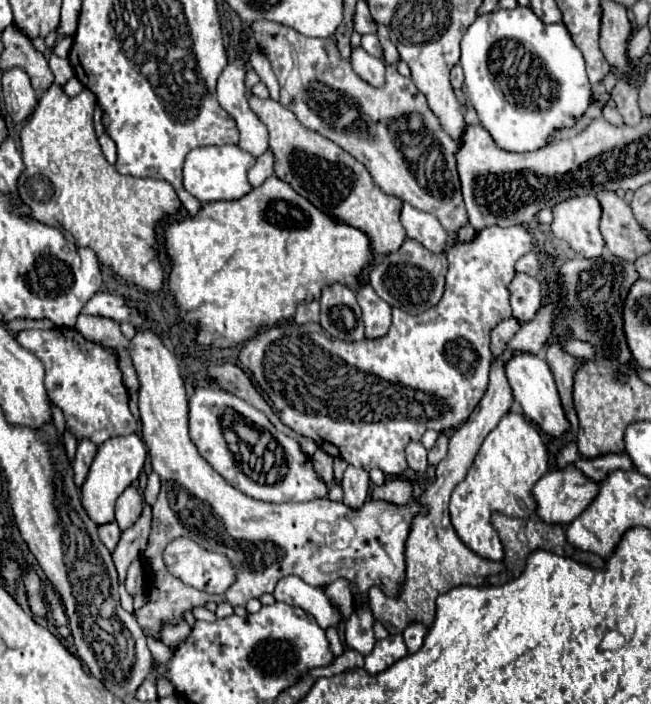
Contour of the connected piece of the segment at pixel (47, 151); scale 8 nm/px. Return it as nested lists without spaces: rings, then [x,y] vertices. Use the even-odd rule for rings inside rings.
[[[52,83],[50,89],[42,93],[32,117],[20,131],[26,169],[18,177],[18,195],[30,207],[30,215],[34,219],[70,233],[78,247],[92,249],[104,265],[112,267],[126,281],[132,281],[148,291],[160,291],[164,277],[156,255],[154,227],[162,217],[174,215],[180,209],[178,195],[168,181],[120,175],[116,167],[112,167],[106,161],[98,137],[94,133],[94,105],[96,97],[88,89],[82,89],[82,93],[78,93],[76,97],[68,97],[62,85]]]

